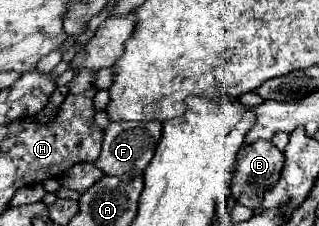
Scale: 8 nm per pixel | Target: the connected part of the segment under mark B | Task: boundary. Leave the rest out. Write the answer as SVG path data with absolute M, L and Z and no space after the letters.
M269 140L243 146L233 174L233 198L249 210L261 210L261 194L277 184L283 164L283 152Z

